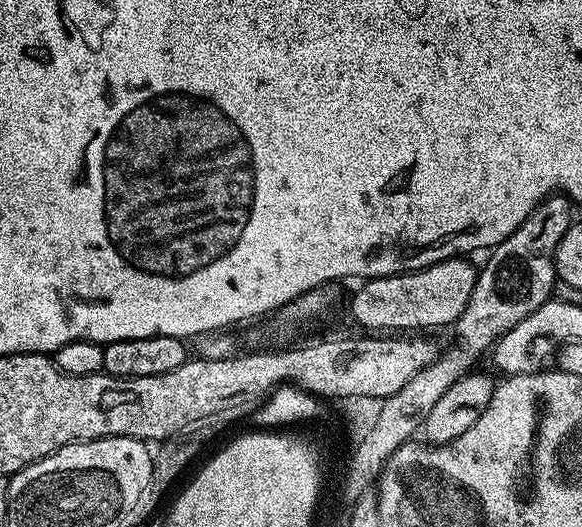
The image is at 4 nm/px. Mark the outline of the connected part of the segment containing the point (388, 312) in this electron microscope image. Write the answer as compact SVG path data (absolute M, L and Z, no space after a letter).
M465 256L444 258L421 270L409 270L406 274L392 274L386 278L371 278L360 283L349 302L349 314L362 326L365 332L417 332L420 326L449 326L467 308L467 300L475 288L478 267L469 263Z

